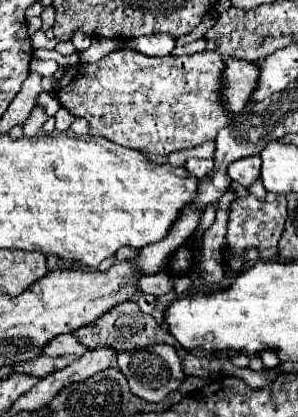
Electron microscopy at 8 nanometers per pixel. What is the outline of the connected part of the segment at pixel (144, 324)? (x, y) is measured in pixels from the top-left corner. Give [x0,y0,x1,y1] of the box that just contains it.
[72,302,176,352]

